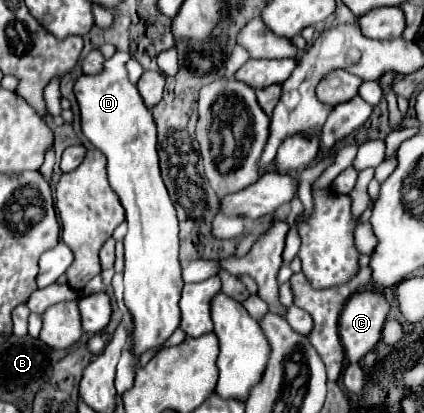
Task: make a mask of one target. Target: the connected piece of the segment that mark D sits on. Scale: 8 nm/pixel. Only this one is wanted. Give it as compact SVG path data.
M116 51L110 59L104 61L104 69L96 75L80 75L74 83L74 95L80 107L80 125L84 137L104 153L108 181L112 189L118 193L122 207L126 209L126 223L128 233L124 237L126 249L126 267L124 267L124 301L134 315L136 329L134 329L134 351L142 355L150 347L162 345L176 329L180 321L180 291L184 287L180 275L180 261L178 261L178 219L176 209L170 201L166 185L160 175L158 167L158 153L156 153L156 125L152 119L150 109L144 105L138 89L134 83L128 81L126 63L130 61L130 53Z

